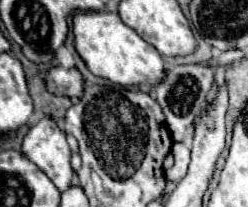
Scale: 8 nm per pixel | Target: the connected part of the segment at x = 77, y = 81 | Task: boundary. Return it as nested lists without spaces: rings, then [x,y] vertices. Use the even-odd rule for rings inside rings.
[[[51,67],[45,73],[45,87],[53,95],[65,95],[65,97],[81,97],[83,91],[83,77],[77,69],[63,69],[63,67]]]

